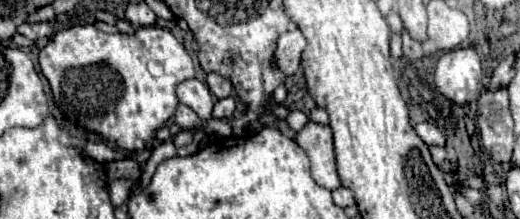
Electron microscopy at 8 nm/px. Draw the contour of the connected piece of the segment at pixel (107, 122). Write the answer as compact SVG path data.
M72 25L54 35L54 39L40 51L40 67L52 85L56 105L88 131L100 133L108 141L116 141L120 147L136 151L156 135L156 129L164 127L174 117L178 107L176 87L184 79L194 77L194 63L182 43L174 39L168 29L140 27L134 35L108 35L94 25Z

